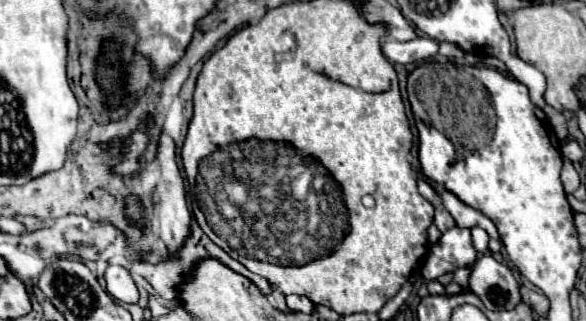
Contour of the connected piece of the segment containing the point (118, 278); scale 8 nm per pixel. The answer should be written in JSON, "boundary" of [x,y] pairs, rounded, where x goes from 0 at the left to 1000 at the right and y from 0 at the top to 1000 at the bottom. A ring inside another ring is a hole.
{"boundary":[[[186,829],[179,841],[179,903],[206,941],[234,941],[234,891],[210,829]]]}

